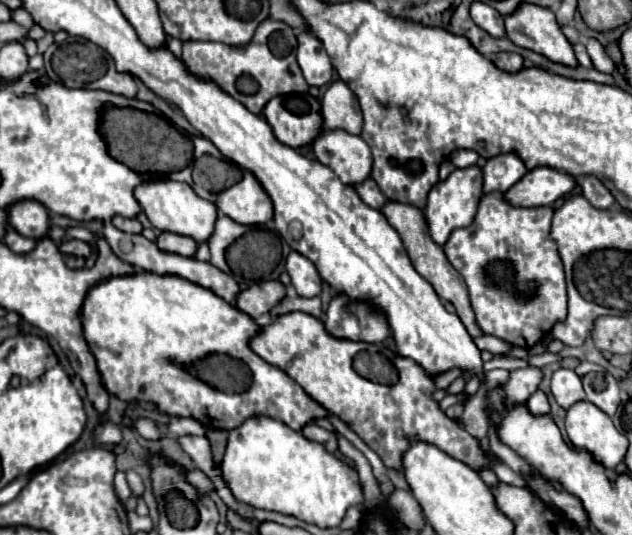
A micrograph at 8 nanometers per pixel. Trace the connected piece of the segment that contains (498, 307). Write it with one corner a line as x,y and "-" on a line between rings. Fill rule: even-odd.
484,194
484,196
482,196
482,200
480,200
480,206
478,206
478,212
476,212
476,218
474,218
474,222
472,222
472,224
470,224
470,226
466,226
466,228
456,228
456,230
454,230
454,232
452,232
452,234
450,234
450,238
448,238
448,242
446,242
446,244
444,244
444,252
446,252
446,258
448,258
448,260
450,260
450,264
452,264
452,266
454,266
454,268
456,268
456,270
458,270
458,272
460,272
460,274
462,274
462,278
464,278
464,280
466,280
466,286
468,286
468,290
470,290
470,300
472,300
472,308
474,308
474,312
476,312
476,320
478,320
478,324
480,324
480,328
482,328
482,332
484,332
484,334
492,334
492,336
498,336
498,338
502,338
502,340
506,340
506,342
510,342
510,344
512,344
512,346
520,346
520,348
532,348
532,346
534,346
534,344
536,344
536,342
538,342
538,340
542,340
542,338
544,338
544,336
546,336
546,334
548,334
548,332
550,332
550,330
552,330
552,326
554,326
554,324
556,324
556,322
560,322
560,320
564,320
564,318
566,318
566,306
568,306
568,298
566,298
566,282
564,282
564,268
562,268
562,260
560,260
560,254
558,254
558,246
556,246
556,242
552,242
552,238
550,238
550,222
552,222
552,214
554,214
554,210
552,210
552,208
550,208
550,206
540,206
540,208
520,208
520,206
512,206
512,204
510,204
510,202
508,202
508,200
506,200
506,198
504,198
504,194
-
504,262
506,262
506,263
509,263
509,264
510,264
510,266
511,266
511,267
512,267
512,268
513,268
513,269
516,269
516,270
515,270
515,272
516,272
516,274
515,274
515,273
514,273
514,274
513,274
513,278
512,278
512,283
513,283
513,285
514,285
514,286
515,286
515,288
516,288
516,289
517,289
517,293
516,293
516,294
514,294
514,293
512,293
512,292
510,292
510,291
509,291
509,290
508,290
508,289
507,289
507,287
506,287
506,284
489,284
489,283
487,283
487,281
486,281
486,274
485,274
485,268
486,268
486,266
488,266
488,265
489,265
489,264
492,264
492,266
488,266
488,274
490,274
490,280
494,280
494,282
508,282
508,280
510,280
510,276
512,276
512,268
510,268
510,266
508,266
508,264
504,264
-
522,289
529,289
529,290
530,290
530,291
531,291
531,292
532,292
532,295
531,295
531,296
530,296
530,297
528,297
528,298
527,298
527,299
524,299
524,300
520,300
520,299
519,299
519,298
518,298
518,295
519,295
519,293
520,293
520,292
521,292
521,290
522,290

